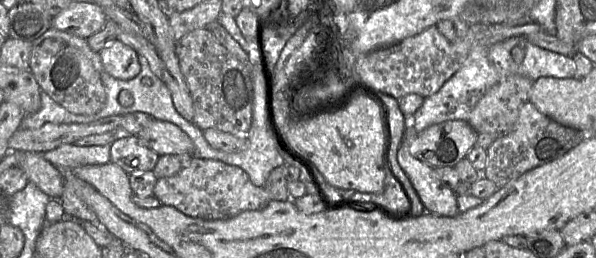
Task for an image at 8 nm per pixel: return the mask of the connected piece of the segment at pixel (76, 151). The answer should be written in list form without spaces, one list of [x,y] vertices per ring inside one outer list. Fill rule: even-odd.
[[[62,144],[44,152],[43,157],[60,171],[73,170],[75,166],[89,164],[106,164],[111,162],[110,145],[77,146]]]

